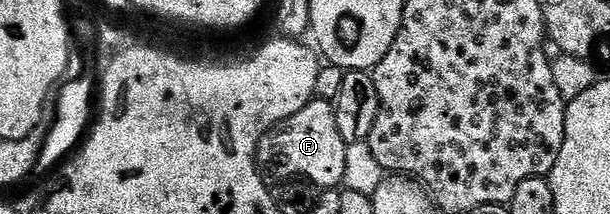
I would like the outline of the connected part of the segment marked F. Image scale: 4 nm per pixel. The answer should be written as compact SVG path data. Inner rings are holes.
M314 97L307 105L303 105L303 109L299 109L299 113L284 119L257 142L257 166L270 180L273 178L273 181L289 181L294 177L300 177L318 189L337 189L344 184L347 144L343 141L343 133L339 133L336 106L330 100L328 103L321 98Z

